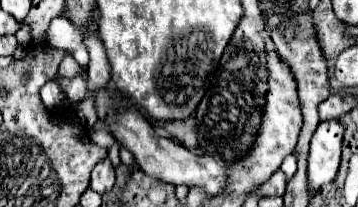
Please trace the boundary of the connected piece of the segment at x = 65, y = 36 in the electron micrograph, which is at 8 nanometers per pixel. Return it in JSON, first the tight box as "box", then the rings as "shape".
{"box":[48,17,88,67],"shape":[[[66,17],[52,19],[48,27],[48,41],[58,49],[68,49],[82,67],[88,67],[88,51],[82,43],[82,31],[76,29]]]}

